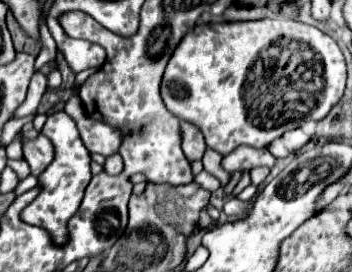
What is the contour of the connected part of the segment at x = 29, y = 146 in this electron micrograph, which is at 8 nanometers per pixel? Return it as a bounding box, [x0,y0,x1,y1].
[22,134,54,176]

